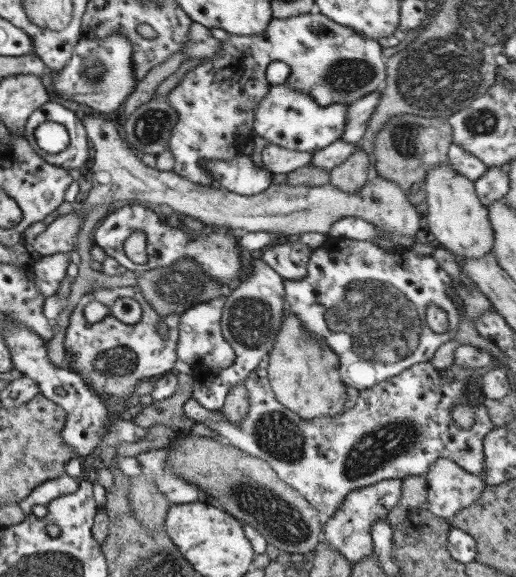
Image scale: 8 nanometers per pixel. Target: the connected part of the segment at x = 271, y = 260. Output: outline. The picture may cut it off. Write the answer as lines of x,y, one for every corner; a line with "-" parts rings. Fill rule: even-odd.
281,241
281,245
263,249
261,261
283,281
301,281
307,275
307,259
311,249
297,241

